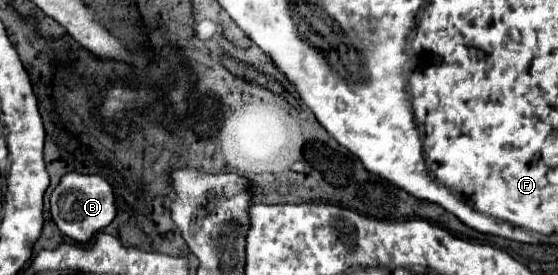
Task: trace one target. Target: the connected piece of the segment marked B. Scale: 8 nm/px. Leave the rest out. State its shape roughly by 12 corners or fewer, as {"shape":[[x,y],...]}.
{"shape":[[64,174],[50,196],[52,220],[90,242],[116,216],[100,176]]}

